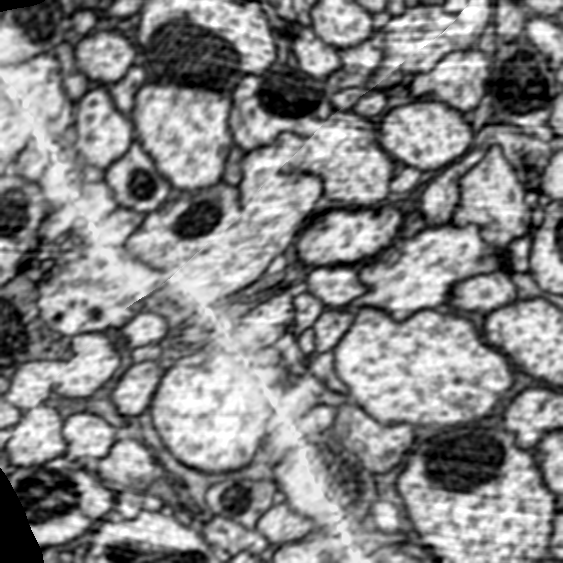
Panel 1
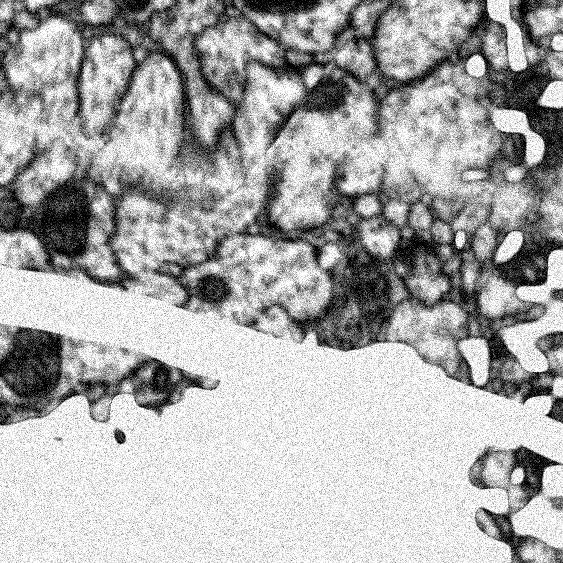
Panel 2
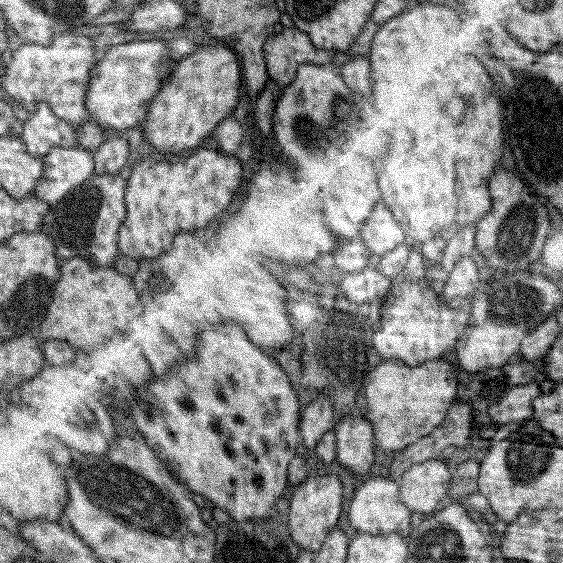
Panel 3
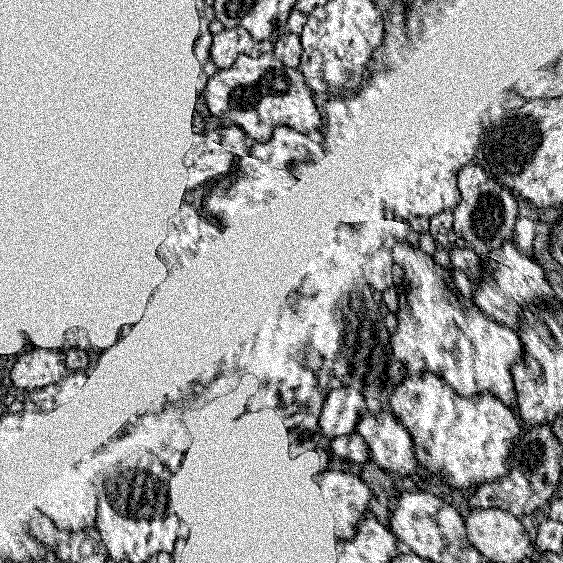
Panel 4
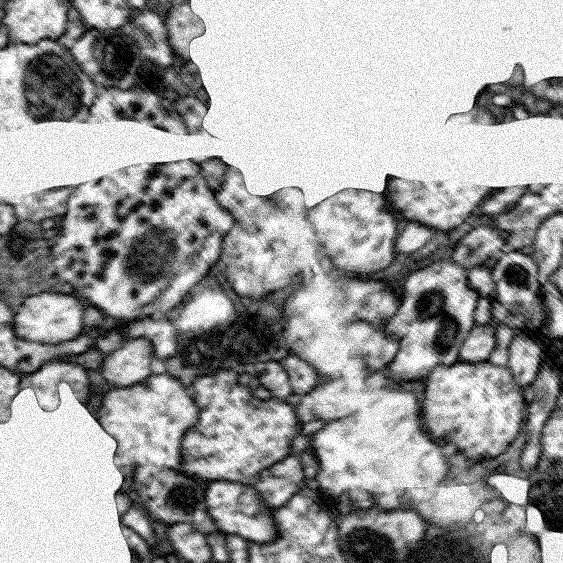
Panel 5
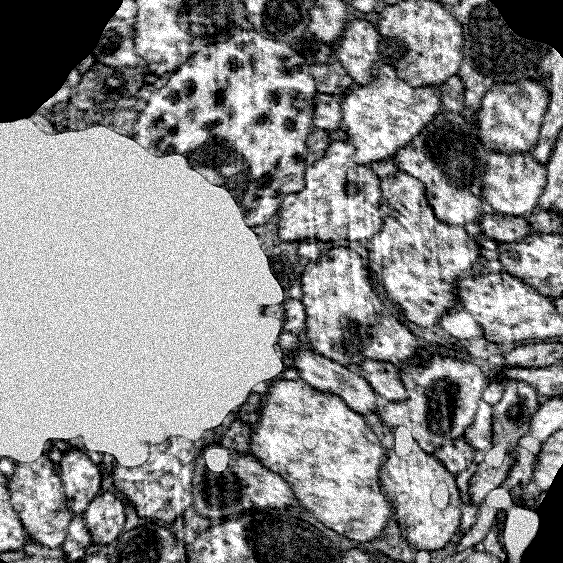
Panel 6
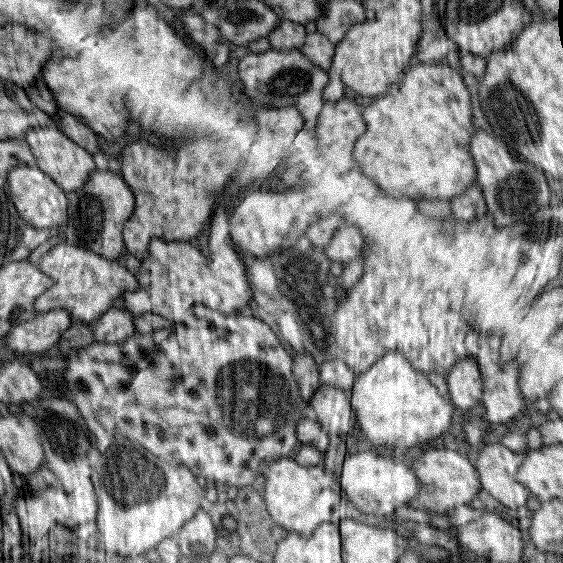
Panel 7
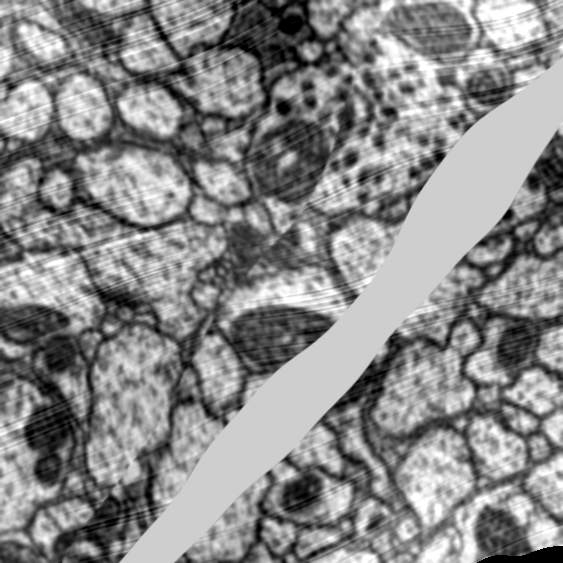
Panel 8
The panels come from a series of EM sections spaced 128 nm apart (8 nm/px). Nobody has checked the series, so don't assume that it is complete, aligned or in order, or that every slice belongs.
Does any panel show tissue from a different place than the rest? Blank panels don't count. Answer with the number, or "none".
none

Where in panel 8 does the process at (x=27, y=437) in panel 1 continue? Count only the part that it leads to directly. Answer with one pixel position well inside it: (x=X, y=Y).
(x=143, y=50)

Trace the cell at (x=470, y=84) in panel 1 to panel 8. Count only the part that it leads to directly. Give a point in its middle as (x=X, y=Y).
(x=499, y=453)

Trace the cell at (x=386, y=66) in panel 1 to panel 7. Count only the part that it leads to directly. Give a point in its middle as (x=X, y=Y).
(x=14, y=54)

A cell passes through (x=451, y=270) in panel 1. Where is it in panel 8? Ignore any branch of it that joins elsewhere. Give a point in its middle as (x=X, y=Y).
(x=309, y=498)

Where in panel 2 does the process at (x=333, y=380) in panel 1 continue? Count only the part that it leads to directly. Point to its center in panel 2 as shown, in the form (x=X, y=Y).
(x=446, y=210)

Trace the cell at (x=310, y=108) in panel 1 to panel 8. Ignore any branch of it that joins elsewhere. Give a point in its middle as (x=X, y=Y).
(x=507, y=348)

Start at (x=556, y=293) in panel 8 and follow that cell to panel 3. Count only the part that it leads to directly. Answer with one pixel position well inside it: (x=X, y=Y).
(x=89, y=302)

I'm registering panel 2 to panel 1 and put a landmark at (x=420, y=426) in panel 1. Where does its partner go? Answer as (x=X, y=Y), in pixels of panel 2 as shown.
(x=500, y=155)

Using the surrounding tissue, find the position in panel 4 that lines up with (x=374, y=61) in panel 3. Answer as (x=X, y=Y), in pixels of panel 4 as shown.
(x=306, y=47)

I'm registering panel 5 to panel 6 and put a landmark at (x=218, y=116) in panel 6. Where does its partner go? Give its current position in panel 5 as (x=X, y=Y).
(x=122, y=213)

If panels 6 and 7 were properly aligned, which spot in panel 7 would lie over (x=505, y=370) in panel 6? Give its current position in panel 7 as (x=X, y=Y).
(x=226, y=46)

